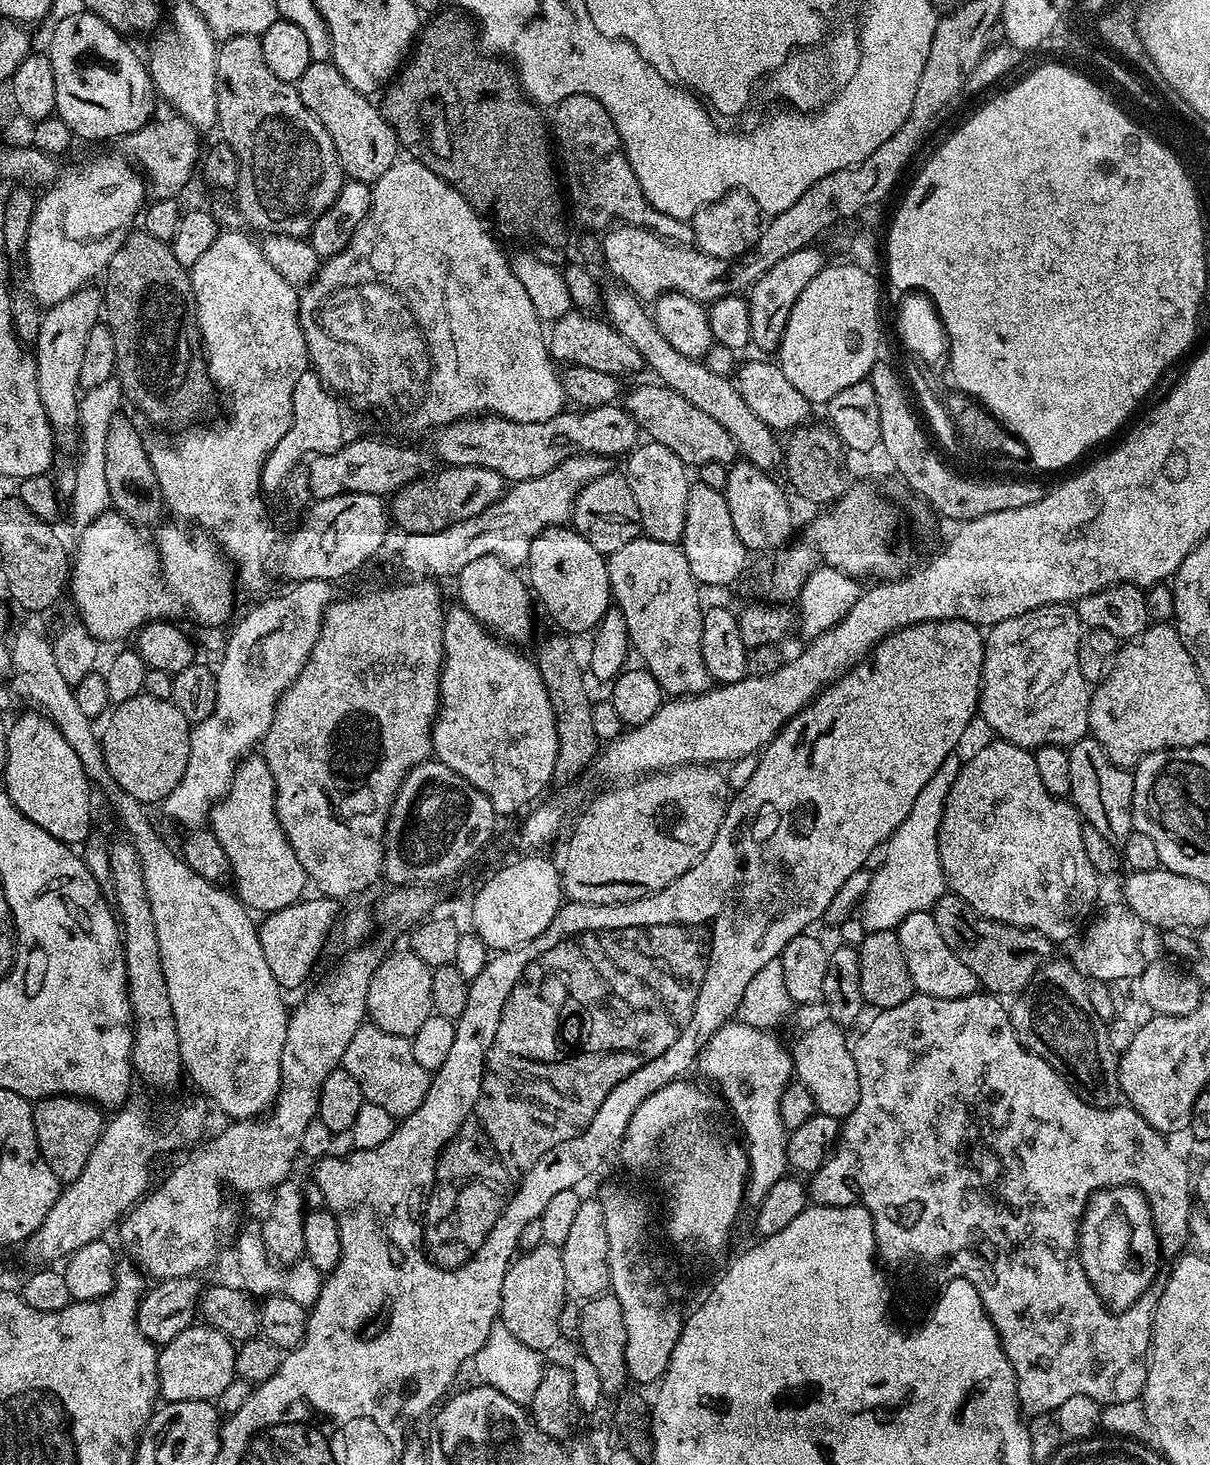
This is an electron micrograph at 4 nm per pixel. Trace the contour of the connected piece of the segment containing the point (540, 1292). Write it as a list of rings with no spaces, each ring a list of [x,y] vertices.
[[[543,1242],[534,1249],[521,1251],[509,1264],[502,1282],[499,1323],[504,1324],[523,1345],[548,1354],[556,1343],[561,1343],[558,1318],[562,1318],[562,1310],[569,1296],[560,1249]]]

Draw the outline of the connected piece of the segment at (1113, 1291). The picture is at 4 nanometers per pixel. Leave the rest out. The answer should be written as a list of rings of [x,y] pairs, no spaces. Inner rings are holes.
[[[1131,1186],[1119,1188],[1101,1188],[1093,1196],[1089,1196],[1088,1205],[1084,1208],[1084,1217],[1080,1219],[1080,1235],[1078,1251],[1082,1268],[1086,1270],[1086,1278],[1094,1286],[1094,1290],[1113,1310],[1123,1310],[1137,1300],[1148,1288],[1153,1287],[1156,1267],[1162,1261],[1160,1237],[1156,1235],[1156,1227],[1150,1214],[1150,1205],[1142,1193]]]

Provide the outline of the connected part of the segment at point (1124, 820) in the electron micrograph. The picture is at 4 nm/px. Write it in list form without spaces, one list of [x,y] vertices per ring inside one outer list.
[[[1091,738],[1079,740],[1068,748],[1070,758],[1070,797],[1081,817],[1102,838],[1114,845],[1123,846],[1134,829],[1132,826],[1132,799],[1134,798],[1134,775],[1129,769],[1110,762],[1106,750]]]

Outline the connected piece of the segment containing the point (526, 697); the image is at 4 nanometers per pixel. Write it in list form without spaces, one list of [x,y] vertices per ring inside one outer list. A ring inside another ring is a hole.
[[[449,607],[444,613],[444,665],[440,671],[440,715],[437,716],[436,726],[432,730],[432,750],[435,759],[445,764],[450,770],[454,770],[454,774],[466,778],[466,782],[470,782],[470,786],[482,790],[482,794],[486,794],[486,798],[490,798],[490,806],[494,806],[497,817],[512,816],[519,808],[527,809],[533,802],[539,801],[543,797],[540,795],[543,794],[544,787],[553,783],[554,762],[558,762],[558,730],[554,710],[550,706],[550,694],[542,682],[540,669],[529,657],[527,660],[520,653],[523,651],[519,647],[513,646],[489,632],[484,625],[476,621],[474,614],[470,614],[464,607],[455,607]]]

